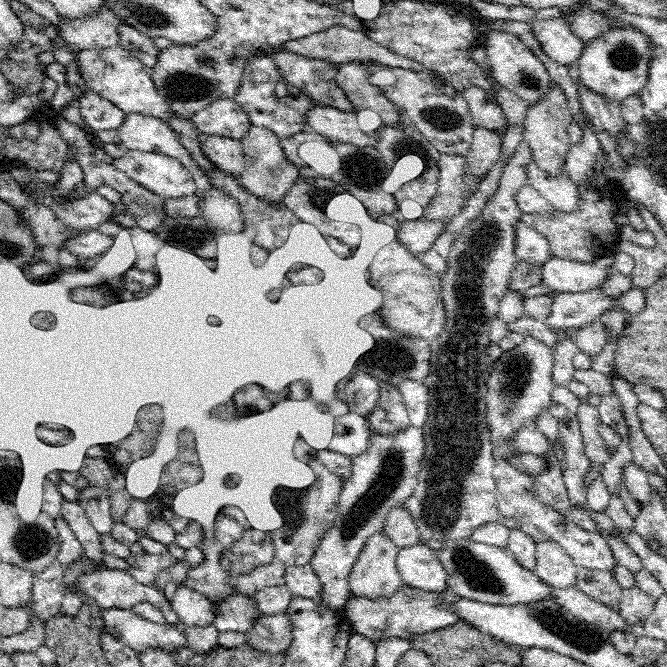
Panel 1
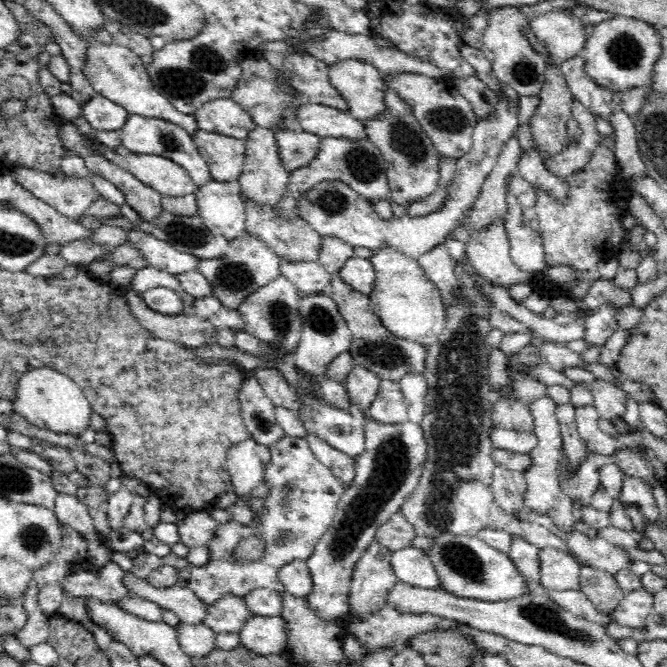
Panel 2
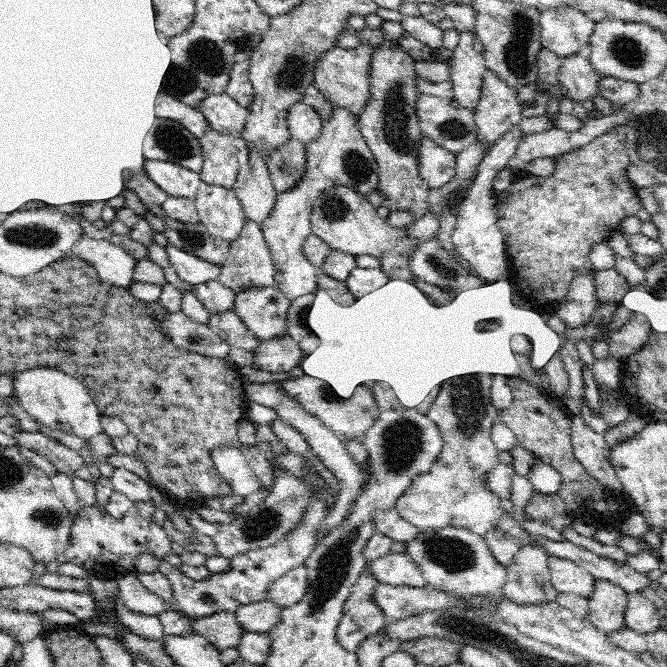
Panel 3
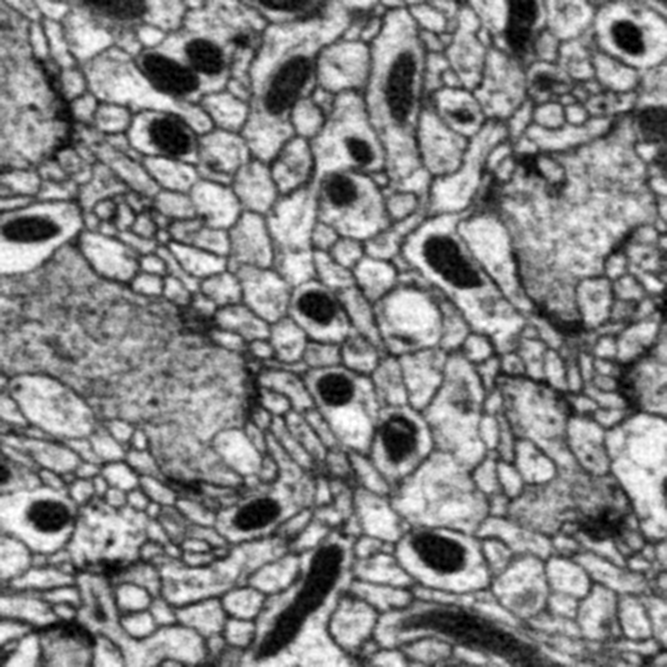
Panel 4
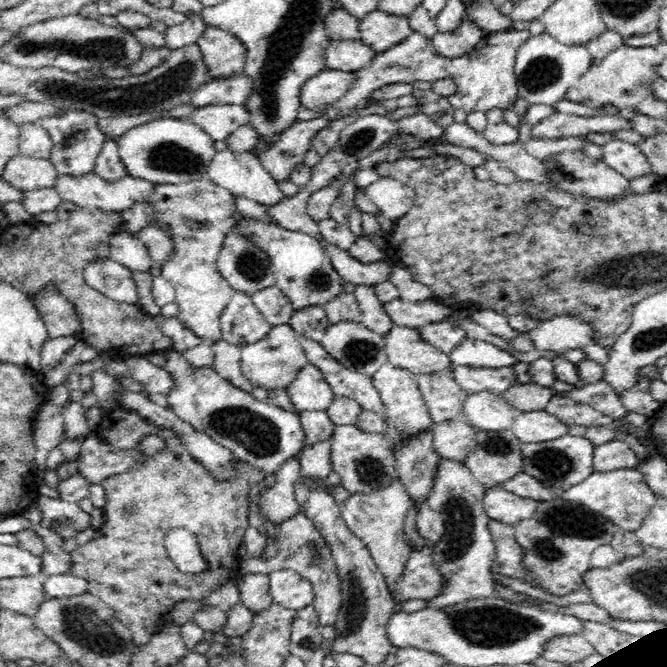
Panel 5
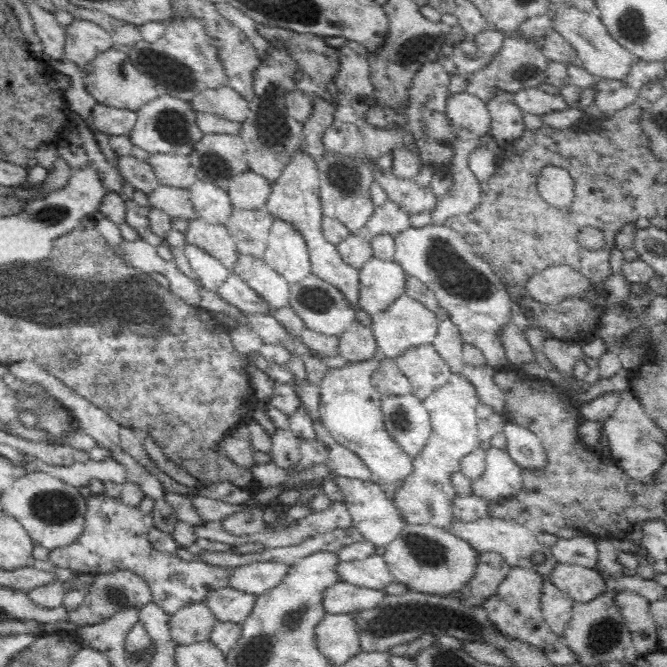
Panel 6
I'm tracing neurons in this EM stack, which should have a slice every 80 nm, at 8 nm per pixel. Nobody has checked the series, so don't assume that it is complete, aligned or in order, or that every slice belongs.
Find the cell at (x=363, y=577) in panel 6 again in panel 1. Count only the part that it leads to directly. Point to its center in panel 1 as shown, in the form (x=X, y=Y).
(x=418, y=565)

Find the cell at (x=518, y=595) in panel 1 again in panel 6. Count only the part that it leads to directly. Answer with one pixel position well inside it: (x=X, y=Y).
(x=428, y=560)

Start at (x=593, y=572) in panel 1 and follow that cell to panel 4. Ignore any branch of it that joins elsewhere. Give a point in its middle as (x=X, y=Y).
(x=597, y=619)

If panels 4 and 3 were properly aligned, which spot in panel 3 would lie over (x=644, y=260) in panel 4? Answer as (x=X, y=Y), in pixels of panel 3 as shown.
(x=632, y=248)

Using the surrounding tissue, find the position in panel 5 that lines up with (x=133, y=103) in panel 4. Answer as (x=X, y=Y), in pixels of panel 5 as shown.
(x=598, y=479)

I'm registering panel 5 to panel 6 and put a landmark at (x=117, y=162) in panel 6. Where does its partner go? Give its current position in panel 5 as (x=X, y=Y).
(x=595, y=416)

